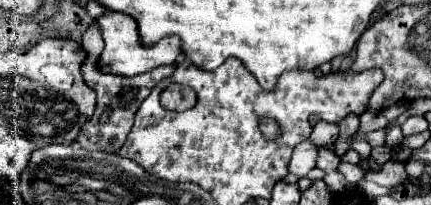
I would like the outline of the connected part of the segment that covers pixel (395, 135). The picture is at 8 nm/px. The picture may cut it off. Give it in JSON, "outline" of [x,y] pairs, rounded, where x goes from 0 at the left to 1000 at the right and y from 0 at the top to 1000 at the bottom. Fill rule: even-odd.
{"outline":[[[914,605],[896,654],[896,707],[903,717],[926,712],[935,688],[935,654],[926,605]]]}

